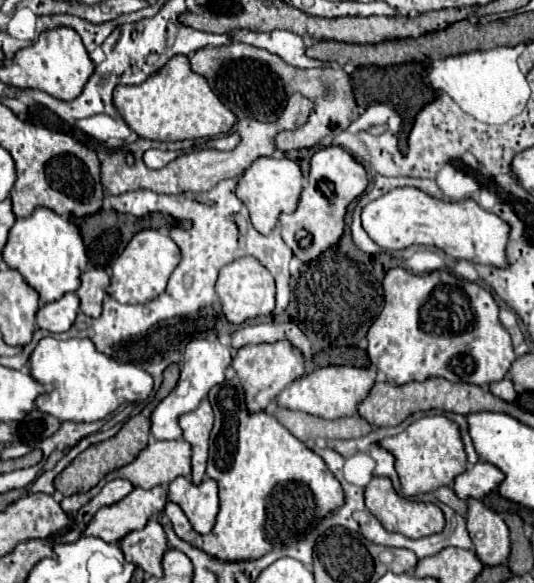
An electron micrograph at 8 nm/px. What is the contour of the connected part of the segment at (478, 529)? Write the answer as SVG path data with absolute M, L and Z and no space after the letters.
M468 498L466 528L474 544L474 552L484 566L498 566L508 560L510 538L504 520L480 500Z

